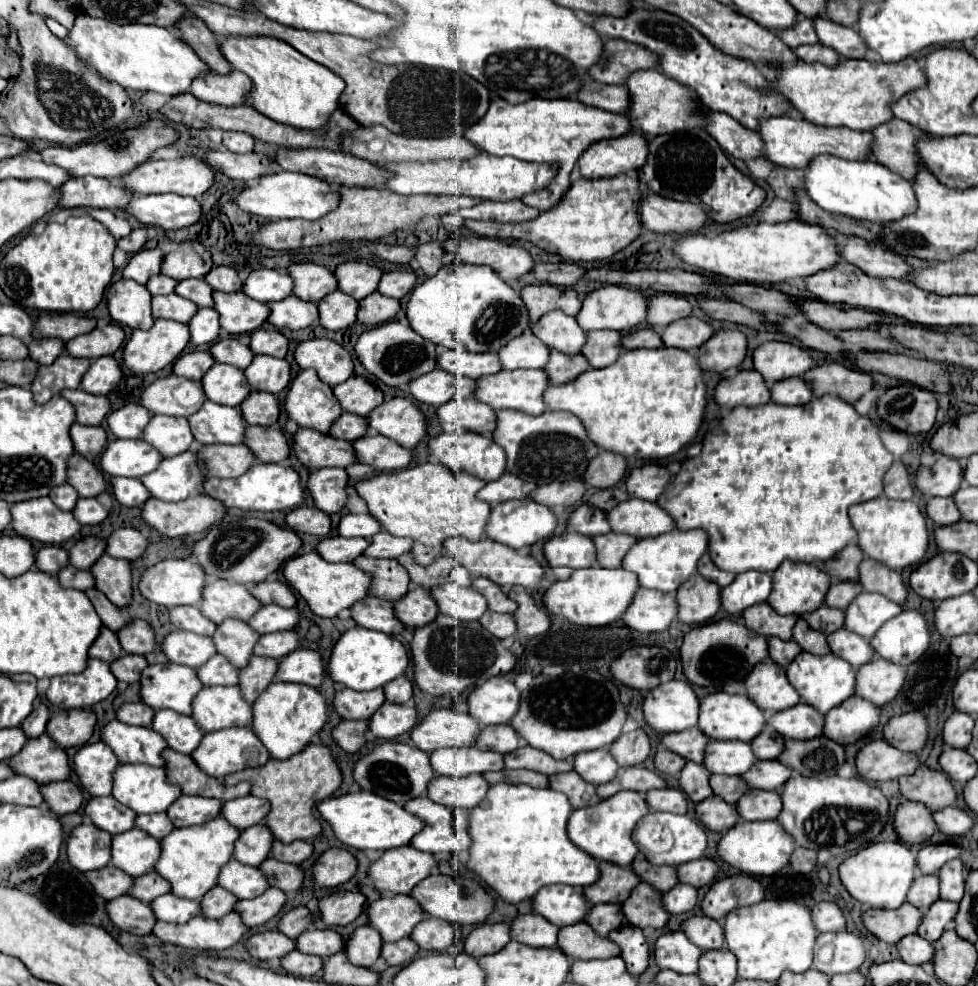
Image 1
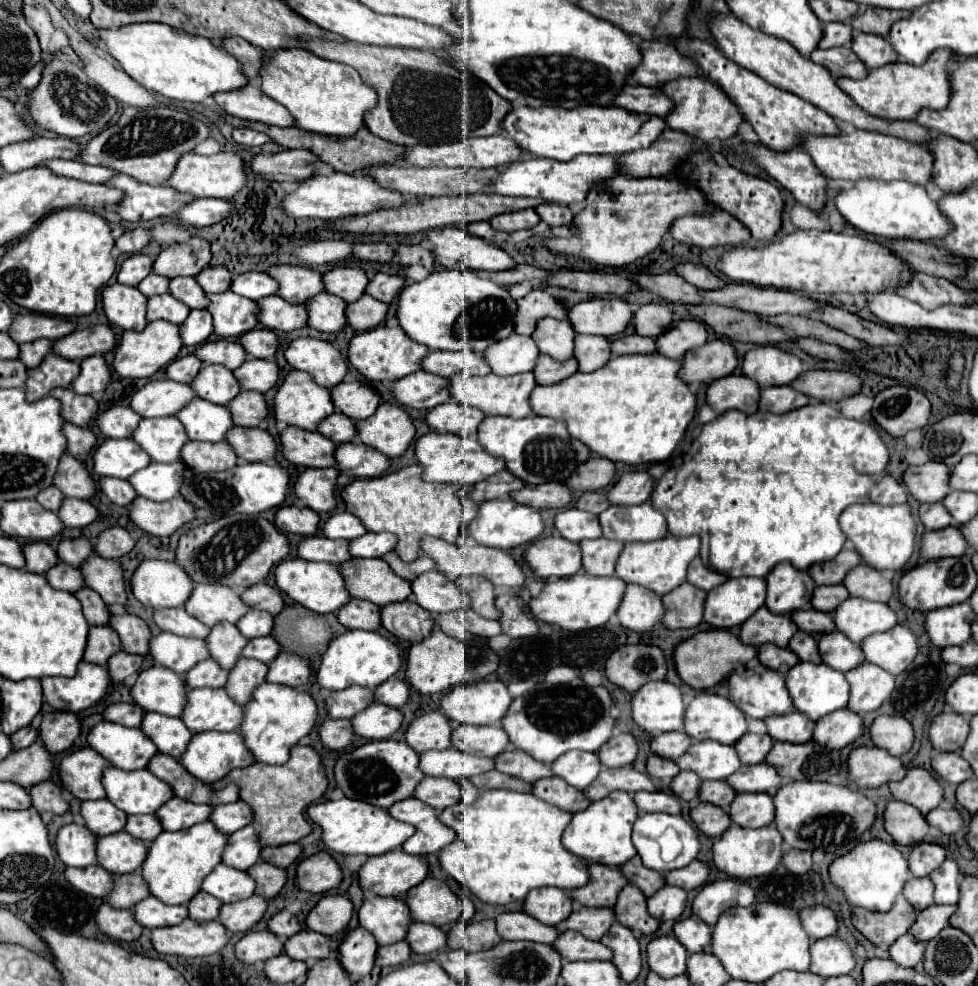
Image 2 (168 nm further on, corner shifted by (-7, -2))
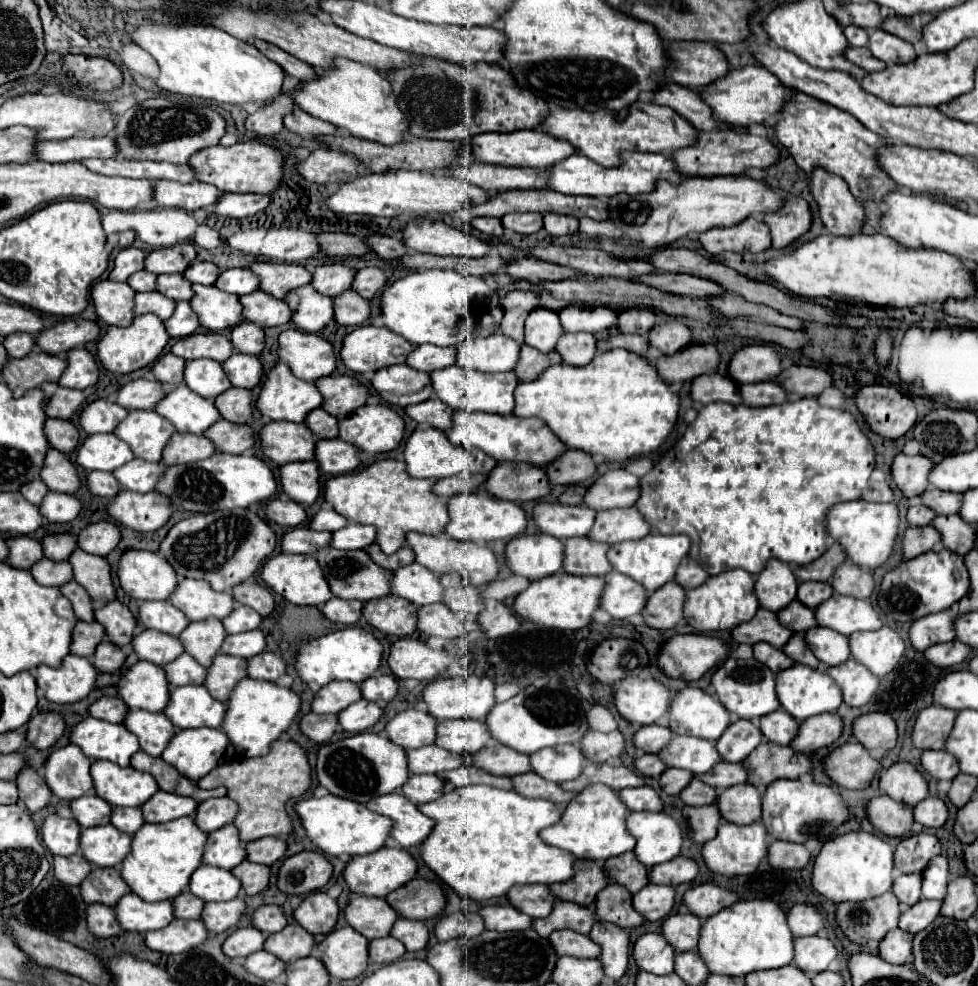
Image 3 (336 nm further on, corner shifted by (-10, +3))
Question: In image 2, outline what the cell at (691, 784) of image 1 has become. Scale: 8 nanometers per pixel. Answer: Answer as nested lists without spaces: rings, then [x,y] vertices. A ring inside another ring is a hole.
[[[681,771],[673,781],[671,781],[671,791],[675,797],[683,799],[683,801],[695,801],[697,793],[699,793],[699,785],[701,779],[691,773],[691,771]]]

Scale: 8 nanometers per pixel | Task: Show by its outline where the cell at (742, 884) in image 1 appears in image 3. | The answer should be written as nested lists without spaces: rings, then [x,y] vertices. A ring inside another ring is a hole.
[[[710,882],[698,884],[684,894],[684,904],[690,908],[692,914],[696,914],[702,920],[718,914],[722,908],[734,904],[736,900],[740,900],[736,892],[728,888],[720,888]]]

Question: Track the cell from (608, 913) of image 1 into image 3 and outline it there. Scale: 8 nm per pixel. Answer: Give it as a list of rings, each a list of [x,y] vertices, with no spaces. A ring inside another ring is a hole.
[[[558,900],[558,906],[554,906],[550,918],[534,920],[534,930],[542,938],[548,938],[554,930],[564,930],[564,928],[580,934],[590,934],[594,924],[596,924],[596,916],[590,908],[582,908],[574,902]]]

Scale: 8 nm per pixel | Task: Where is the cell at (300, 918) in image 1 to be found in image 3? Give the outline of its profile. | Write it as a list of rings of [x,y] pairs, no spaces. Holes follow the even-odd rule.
[[[262,906],[262,908],[258,908],[252,916],[252,922],[258,930],[268,932],[268,934],[280,932],[288,924],[282,906]]]

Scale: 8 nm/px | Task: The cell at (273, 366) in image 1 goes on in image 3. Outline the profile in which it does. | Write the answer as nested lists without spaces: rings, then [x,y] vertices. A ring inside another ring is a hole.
[[[232,354],[224,364],[224,372],[228,374],[232,386],[238,388],[254,388],[260,384],[264,370],[262,370],[262,362],[258,360],[258,356],[248,356],[248,354]]]

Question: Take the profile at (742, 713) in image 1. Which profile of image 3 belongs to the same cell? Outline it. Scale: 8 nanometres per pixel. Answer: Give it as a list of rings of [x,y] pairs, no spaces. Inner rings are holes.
[[[700,688],[680,690],[670,706],[670,728],[676,734],[690,734],[716,742],[730,724],[730,712],[718,698]]]

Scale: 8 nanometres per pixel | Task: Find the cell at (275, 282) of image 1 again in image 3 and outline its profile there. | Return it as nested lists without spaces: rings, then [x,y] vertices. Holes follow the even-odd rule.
[[[230,268],[220,274],[220,278],[214,286],[242,296],[242,294],[256,292],[260,288],[260,278],[254,276],[254,272],[250,272],[250,268]]]

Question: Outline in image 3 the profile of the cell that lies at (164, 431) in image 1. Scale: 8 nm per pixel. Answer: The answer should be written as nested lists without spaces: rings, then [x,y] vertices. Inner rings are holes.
[[[132,410],[114,430],[136,454],[148,462],[160,462],[170,438],[176,434],[174,426],[154,410]]]

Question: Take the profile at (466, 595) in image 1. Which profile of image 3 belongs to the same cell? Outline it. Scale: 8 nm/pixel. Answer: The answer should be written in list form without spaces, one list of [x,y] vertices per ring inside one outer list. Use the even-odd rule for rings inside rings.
[[[414,562],[412,566],[402,566],[402,570],[392,572],[392,594],[402,596],[416,606],[426,606],[442,602],[444,588],[436,572]]]

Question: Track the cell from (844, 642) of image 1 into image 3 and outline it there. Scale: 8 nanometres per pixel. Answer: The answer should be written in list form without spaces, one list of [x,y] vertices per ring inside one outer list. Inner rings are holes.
[[[816,626],[814,630],[808,630],[806,642],[810,642],[810,650],[814,650],[816,658],[826,666],[838,666],[850,658],[848,638],[832,628]]]

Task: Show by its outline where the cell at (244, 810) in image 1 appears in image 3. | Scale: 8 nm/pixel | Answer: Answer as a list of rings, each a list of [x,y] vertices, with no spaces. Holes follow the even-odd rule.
[[[224,796],[224,798],[210,798],[202,802],[196,810],[196,822],[204,832],[214,832],[230,822],[234,822],[238,814],[238,804]]]

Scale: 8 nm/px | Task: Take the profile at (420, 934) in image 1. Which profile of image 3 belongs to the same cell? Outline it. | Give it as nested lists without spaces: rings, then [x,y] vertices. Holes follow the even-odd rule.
[[[398,918],[398,924],[394,924],[394,930],[390,934],[394,938],[398,938],[410,952],[426,948],[426,944],[430,940],[430,930],[428,930],[426,922],[422,922],[422,920]]]

